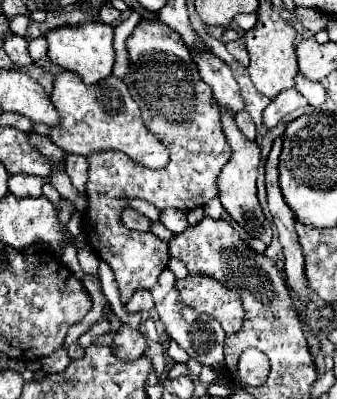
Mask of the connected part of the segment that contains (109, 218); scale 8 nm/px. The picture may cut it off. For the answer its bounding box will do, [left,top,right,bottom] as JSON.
[82,20,232,304]

